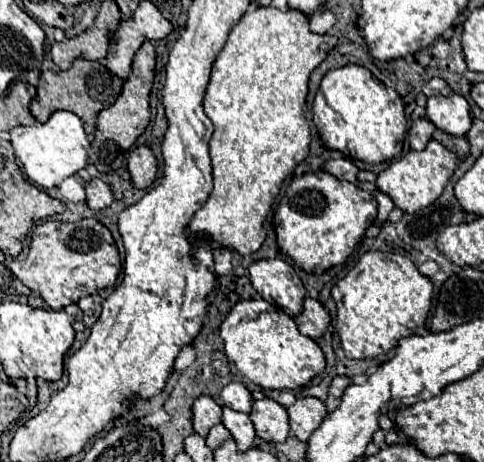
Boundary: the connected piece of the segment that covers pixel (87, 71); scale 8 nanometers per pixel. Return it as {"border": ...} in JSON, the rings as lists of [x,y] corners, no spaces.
{"border":[[[77,58],[71,66],[71,70],[65,72],[43,72],[39,86],[37,86],[37,96],[31,102],[31,114],[39,120],[45,122],[53,112],[57,110],[69,110],[77,114],[83,124],[87,134],[95,134],[95,124],[97,124],[97,114],[111,106],[119,92],[121,92],[123,80],[111,74],[101,62],[91,62],[85,58]]]}

